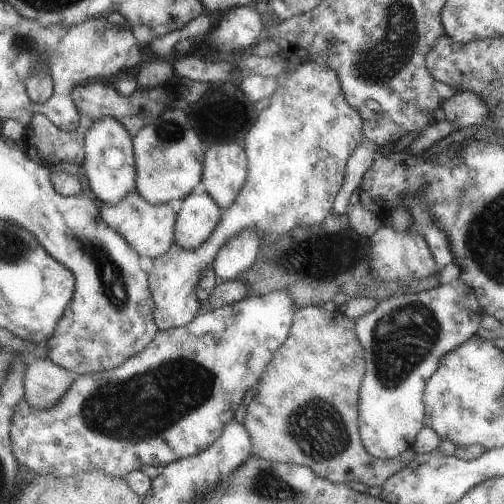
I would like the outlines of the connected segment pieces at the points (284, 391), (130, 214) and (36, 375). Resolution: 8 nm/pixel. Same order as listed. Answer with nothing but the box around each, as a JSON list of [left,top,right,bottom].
[[243,305,416,488],[99,190,177,259],[22,358,77,408]]

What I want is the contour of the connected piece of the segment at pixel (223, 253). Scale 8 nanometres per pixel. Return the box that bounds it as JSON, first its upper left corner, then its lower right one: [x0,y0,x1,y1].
[211,230,261,282]

